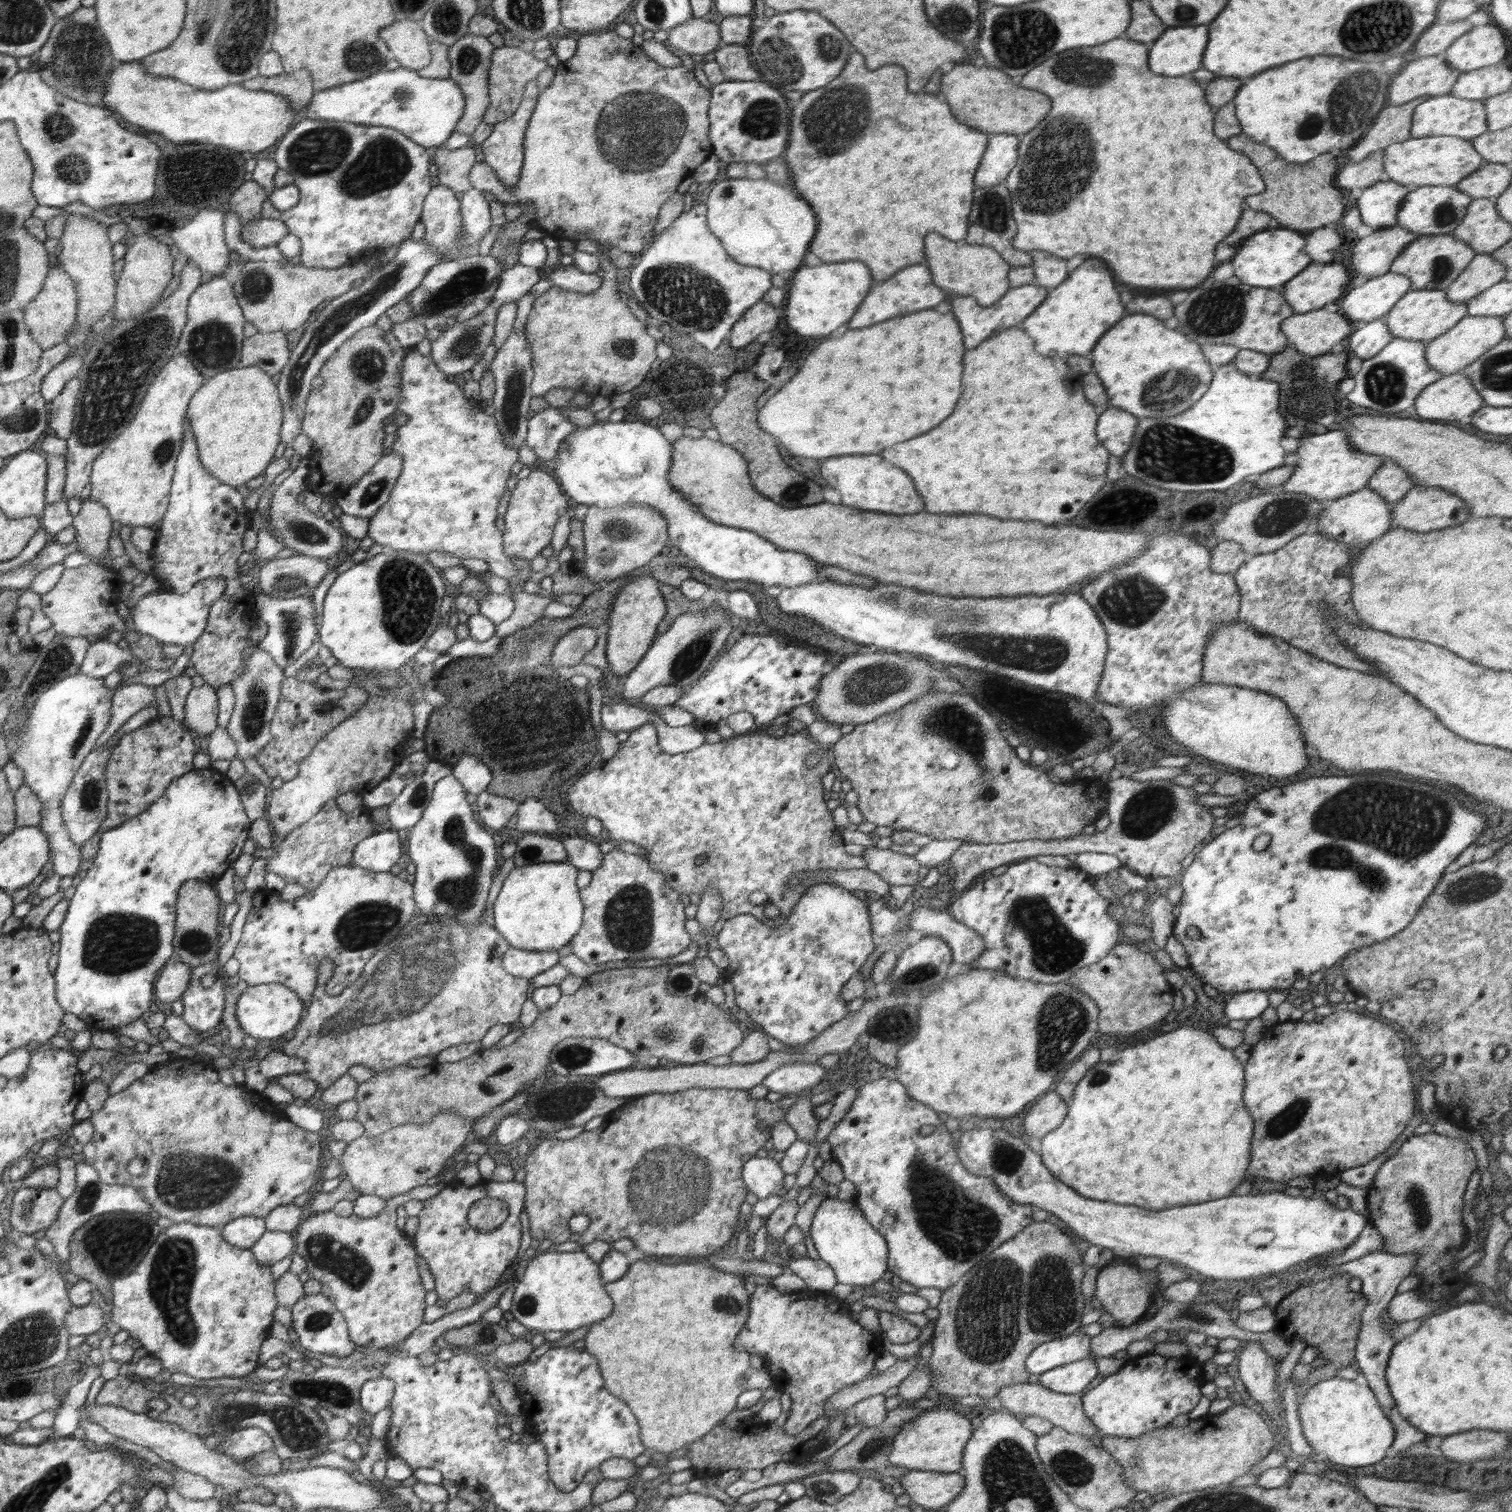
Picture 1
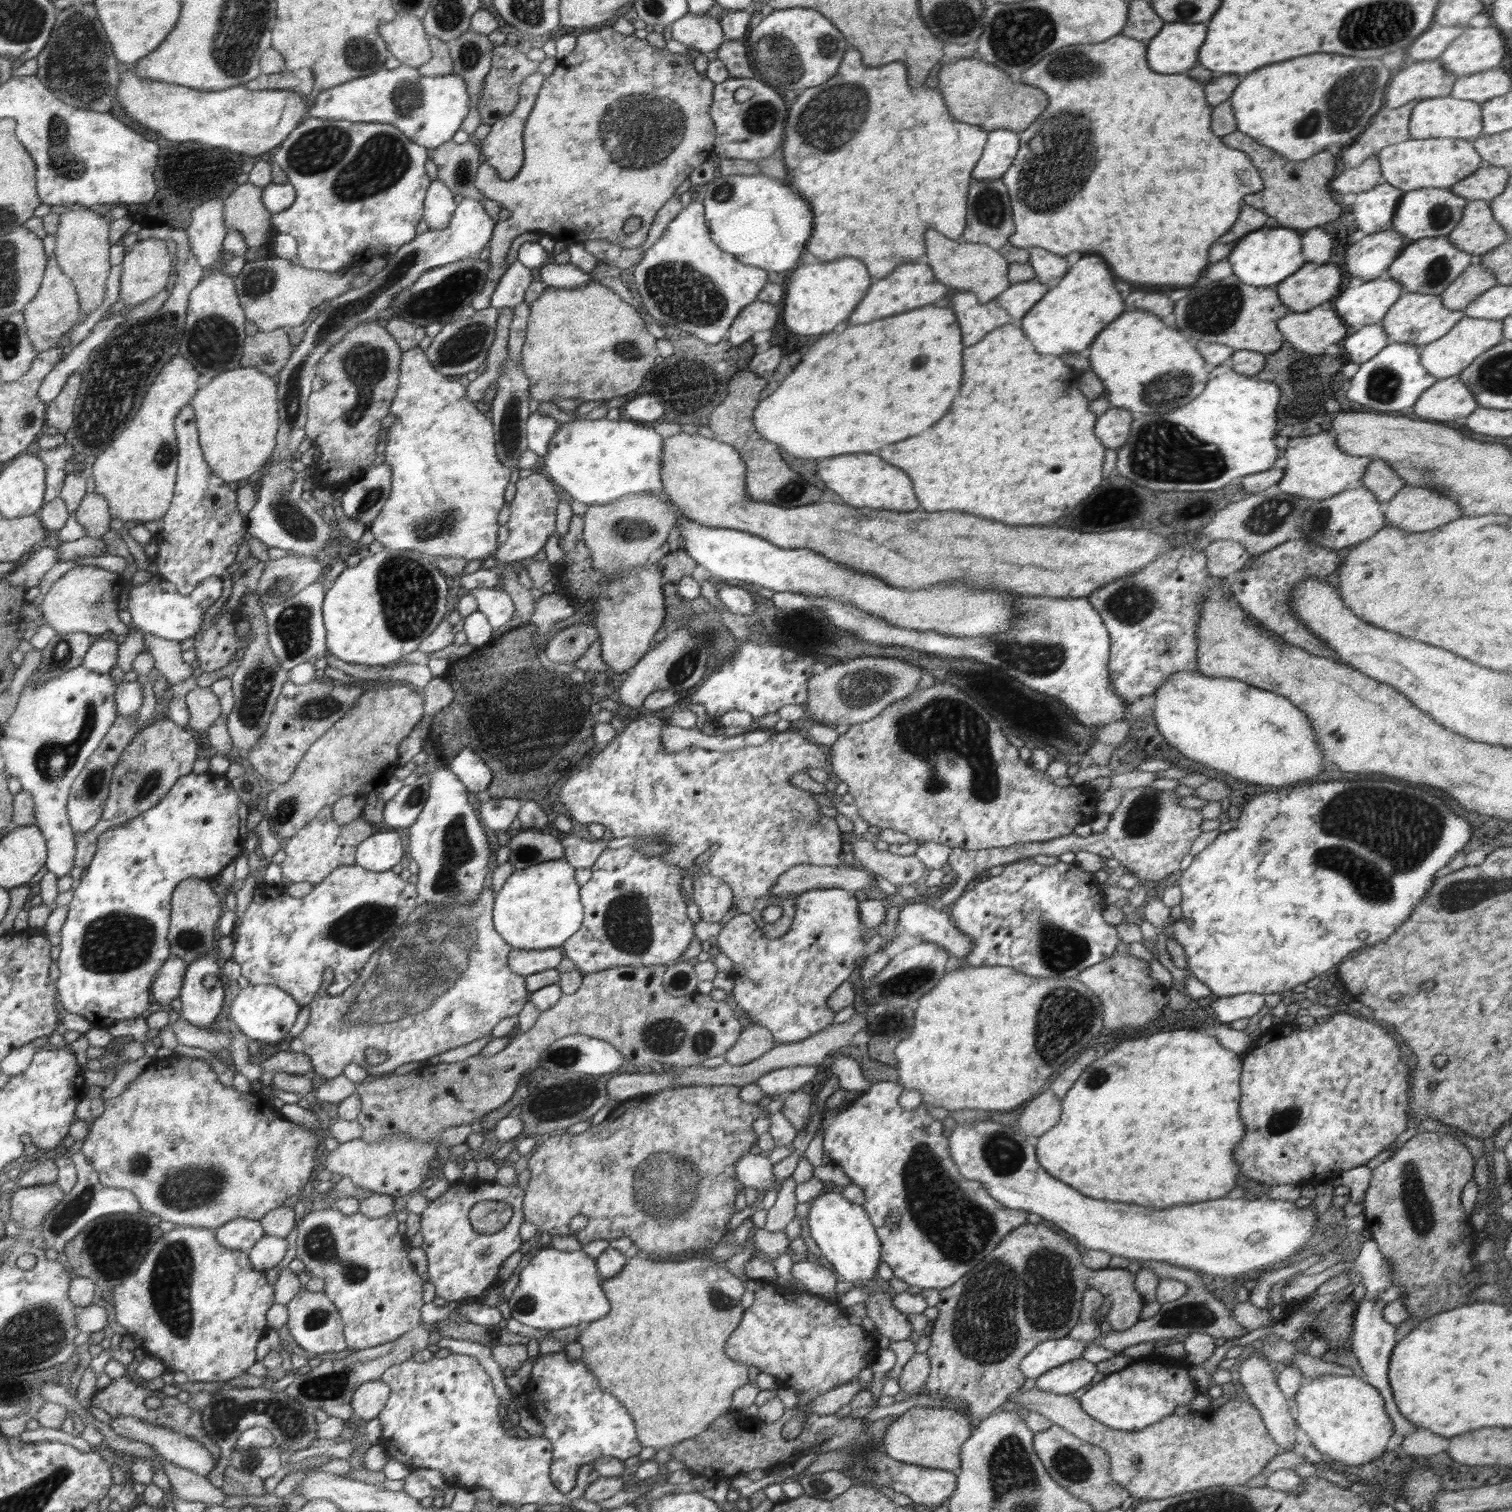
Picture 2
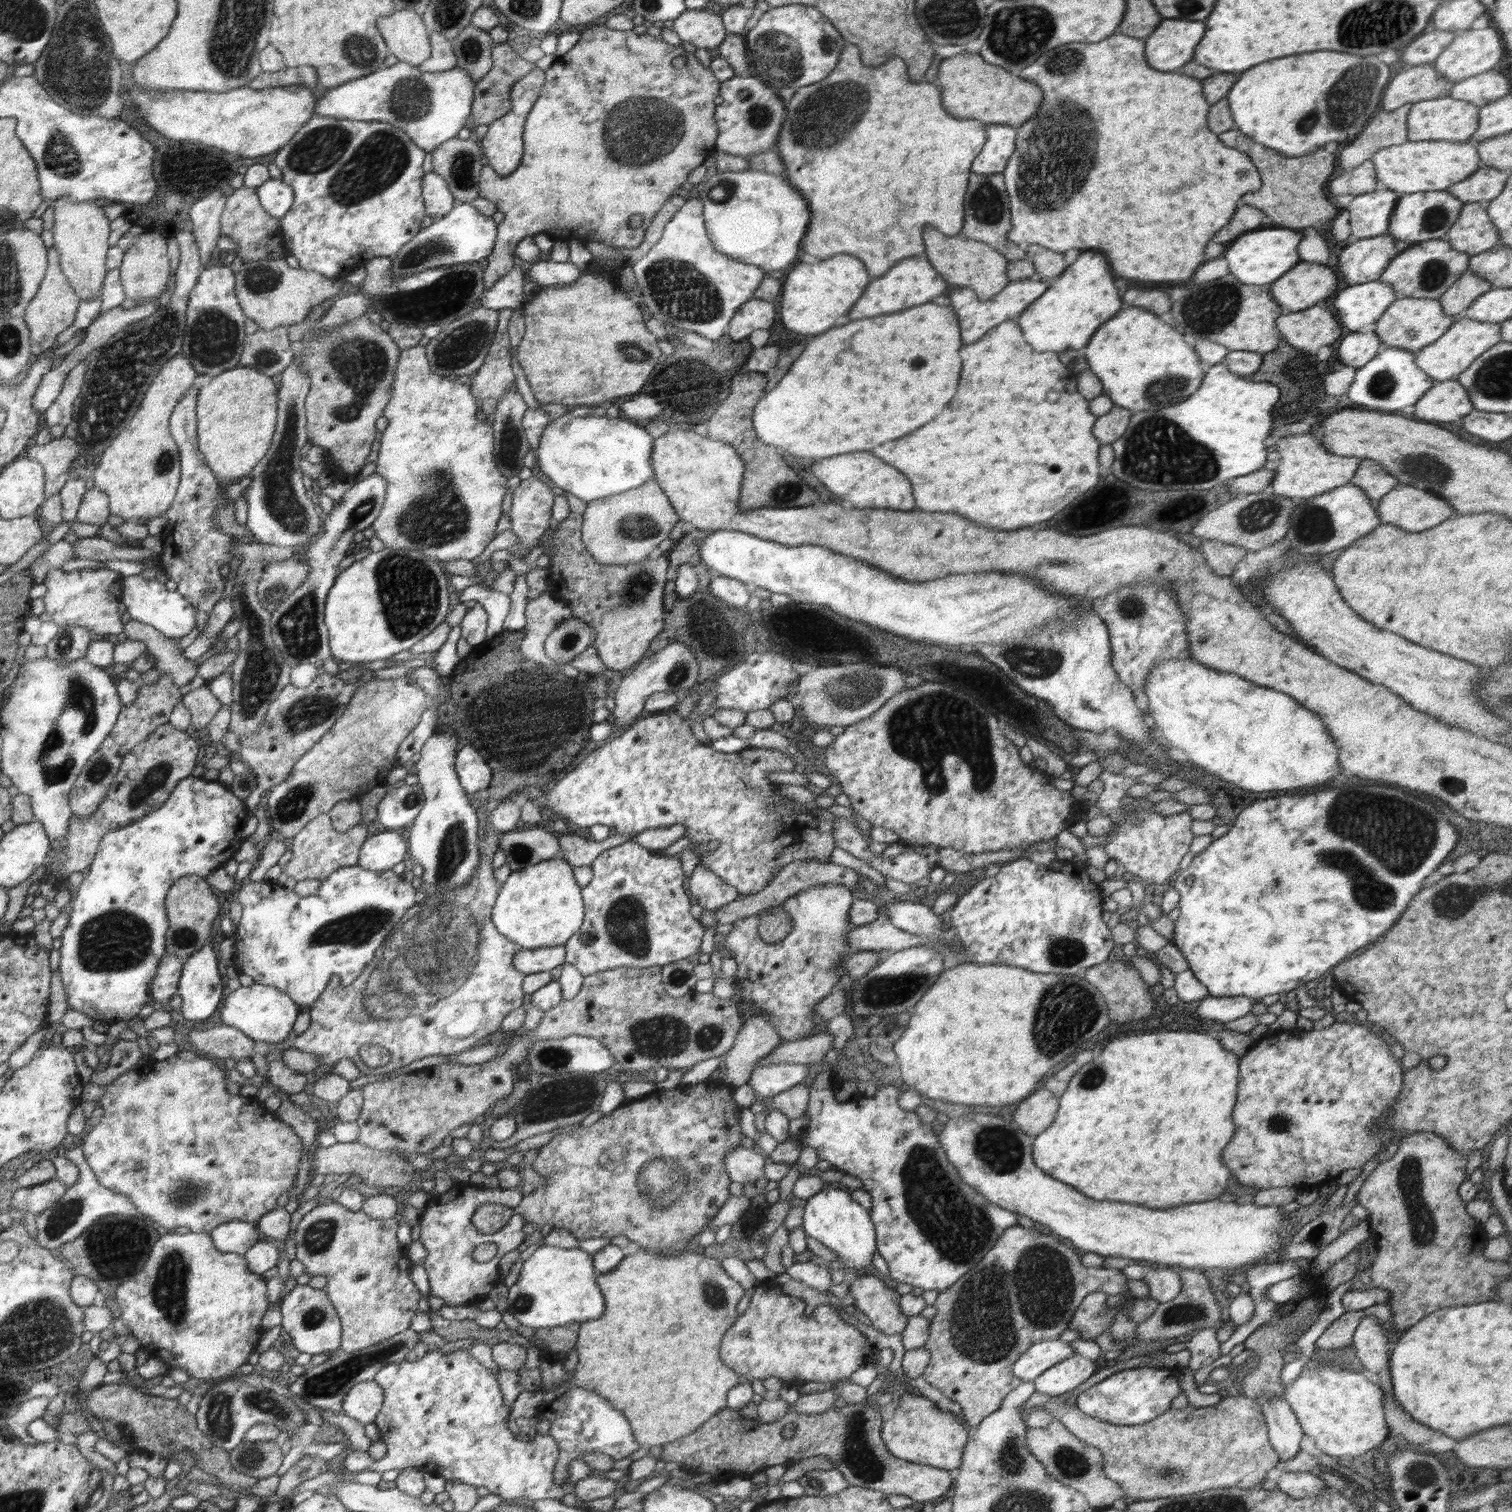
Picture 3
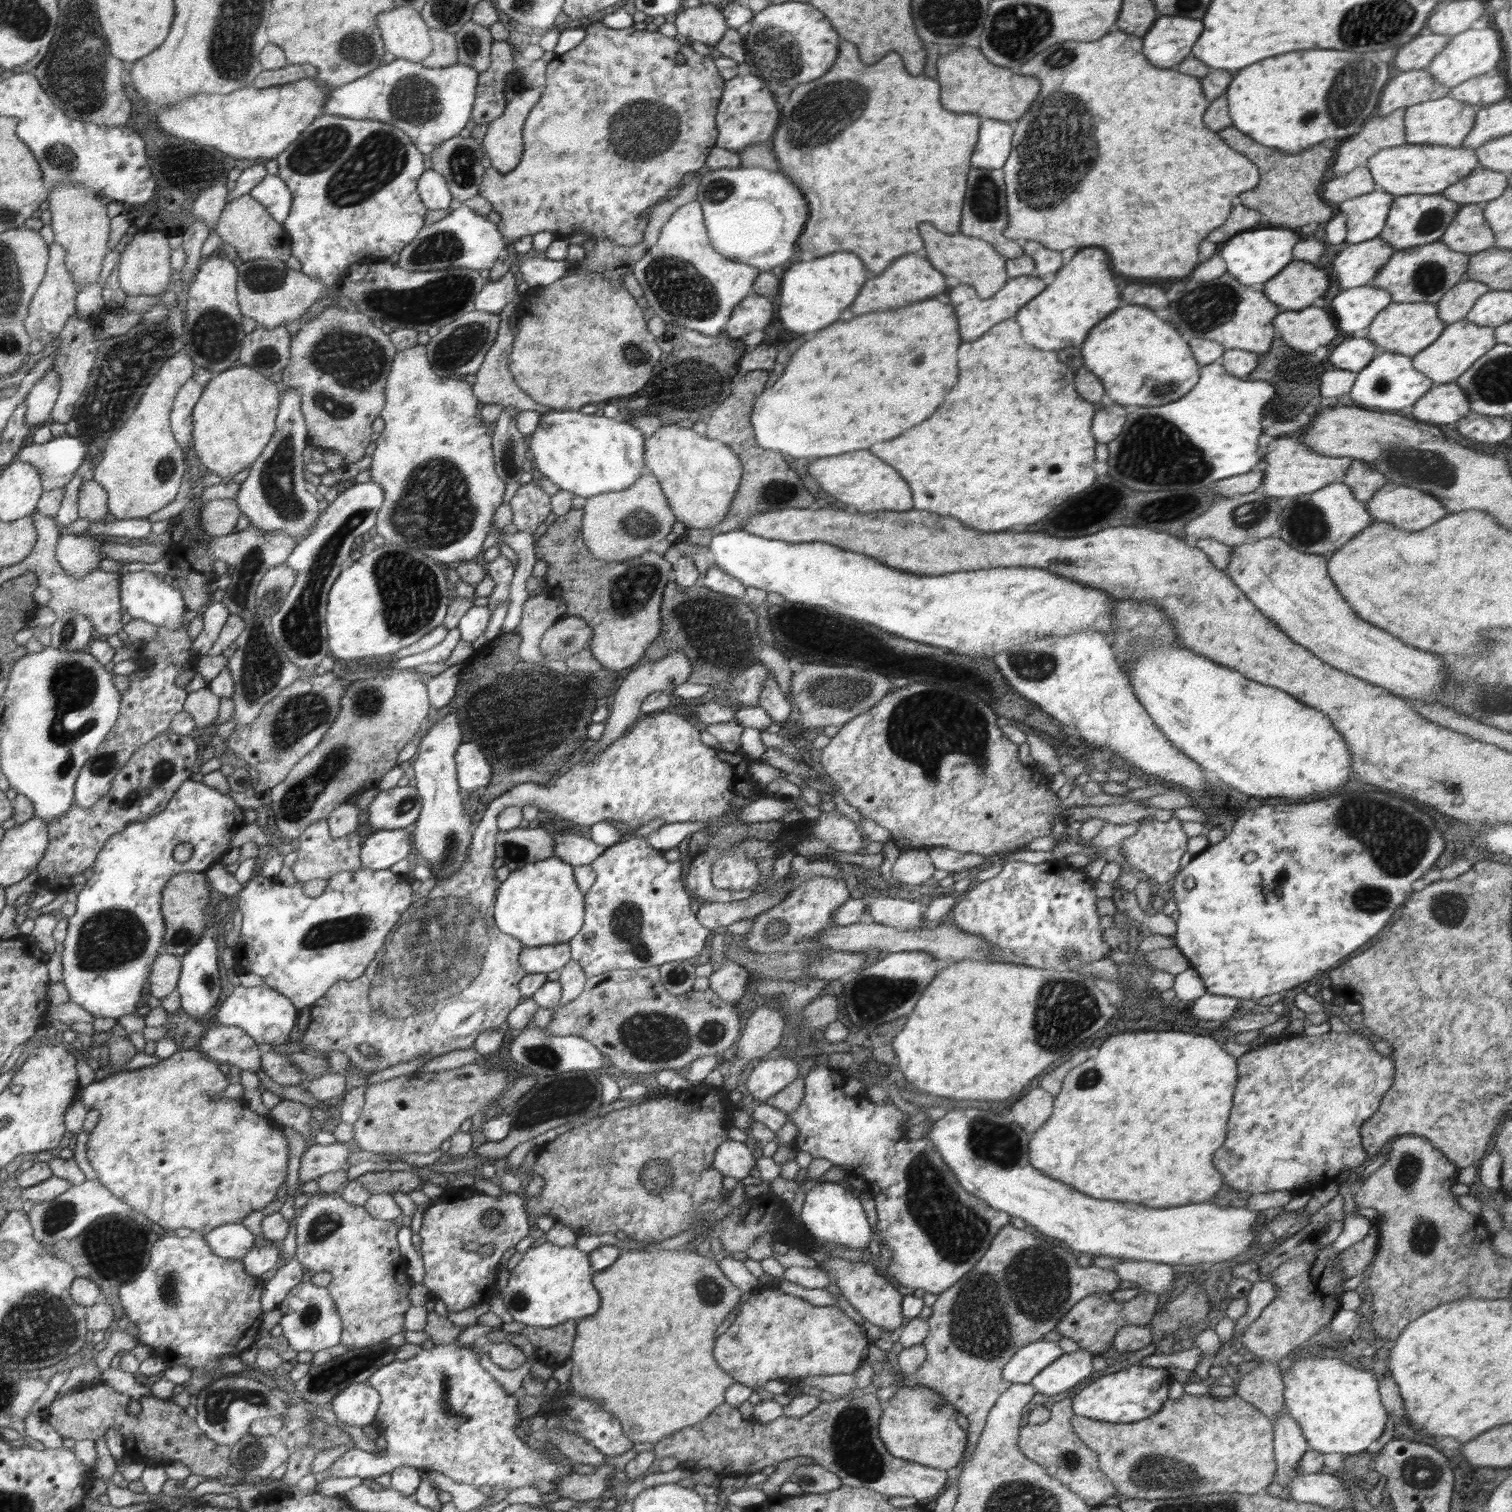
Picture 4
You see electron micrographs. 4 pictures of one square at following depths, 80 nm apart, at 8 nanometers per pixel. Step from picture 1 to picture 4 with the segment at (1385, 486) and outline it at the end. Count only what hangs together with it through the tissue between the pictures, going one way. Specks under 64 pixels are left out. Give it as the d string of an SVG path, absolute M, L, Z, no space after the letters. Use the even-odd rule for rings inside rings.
M1353 459L1351 467L1347 470L1347 473L1344 473L1342 483L1352 489L1356 500L1366 503L1372 498L1372 495L1375 495L1380 488L1386 486L1389 482L1381 472L1366 464L1363 460Z

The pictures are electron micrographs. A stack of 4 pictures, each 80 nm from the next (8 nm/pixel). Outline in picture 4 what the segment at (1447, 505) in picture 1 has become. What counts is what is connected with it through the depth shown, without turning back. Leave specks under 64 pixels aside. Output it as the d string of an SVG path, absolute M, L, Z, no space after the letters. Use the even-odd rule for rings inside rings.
M1388 483L1380 488L1365 505L1376 522L1387 522L1408 532L1428 528L1428 526L1443 519L1449 513L1443 507L1443 504L1440 504L1440 501L1433 496L1395 483Z

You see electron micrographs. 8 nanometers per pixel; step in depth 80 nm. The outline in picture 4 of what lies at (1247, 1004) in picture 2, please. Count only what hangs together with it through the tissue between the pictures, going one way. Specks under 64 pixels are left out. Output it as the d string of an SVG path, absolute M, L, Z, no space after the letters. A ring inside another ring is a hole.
M1208 992L1193 1001L1192 1014L1202 1022L1221 1023L1235 1016L1241 999L1233 996L1213 995Z

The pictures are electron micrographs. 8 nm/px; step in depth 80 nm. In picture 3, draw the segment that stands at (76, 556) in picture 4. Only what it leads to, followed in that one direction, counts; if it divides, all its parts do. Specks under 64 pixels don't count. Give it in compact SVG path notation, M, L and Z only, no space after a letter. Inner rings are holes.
M63 538L51 544L45 553L38 557L31 566L32 574L36 582L36 588L32 588L32 599L43 598L47 592L47 586L43 583L47 570L52 567L60 567L75 559L73 553L73 539Z

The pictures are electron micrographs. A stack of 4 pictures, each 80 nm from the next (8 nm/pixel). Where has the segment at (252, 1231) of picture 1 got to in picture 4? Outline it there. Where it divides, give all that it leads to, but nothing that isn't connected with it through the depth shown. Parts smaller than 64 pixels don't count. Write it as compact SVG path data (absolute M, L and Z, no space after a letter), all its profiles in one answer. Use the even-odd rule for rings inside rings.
M242 1222L223 1224L210 1231L204 1239L216 1256L236 1260L243 1260L248 1251L258 1245L258 1238Z

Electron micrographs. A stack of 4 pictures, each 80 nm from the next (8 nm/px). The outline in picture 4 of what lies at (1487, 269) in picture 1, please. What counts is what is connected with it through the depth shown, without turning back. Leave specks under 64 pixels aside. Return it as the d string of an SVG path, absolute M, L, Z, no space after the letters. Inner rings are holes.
M1465 273L1461 281L1437 302L1439 319L1445 322L1446 326L1462 320L1476 300L1490 291L1491 288L1487 284L1470 280Z

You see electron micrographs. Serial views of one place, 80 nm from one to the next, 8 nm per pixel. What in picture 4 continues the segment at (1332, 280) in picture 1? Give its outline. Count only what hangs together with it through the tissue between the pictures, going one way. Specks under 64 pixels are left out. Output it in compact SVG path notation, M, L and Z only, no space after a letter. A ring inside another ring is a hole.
M1294 259L1263 283L1263 291L1282 310L1297 311L1316 304L1329 286L1330 275L1321 266Z

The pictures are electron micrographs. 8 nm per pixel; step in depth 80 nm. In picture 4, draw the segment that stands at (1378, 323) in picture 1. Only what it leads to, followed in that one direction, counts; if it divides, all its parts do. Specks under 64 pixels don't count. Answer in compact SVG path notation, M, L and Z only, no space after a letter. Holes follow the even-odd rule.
M1350 337L1344 342L1340 342L1332 354L1330 354L1330 364L1335 368L1348 370L1354 373L1364 369L1379 353L1380 348L1376 347L1372 341L1365 338Z

